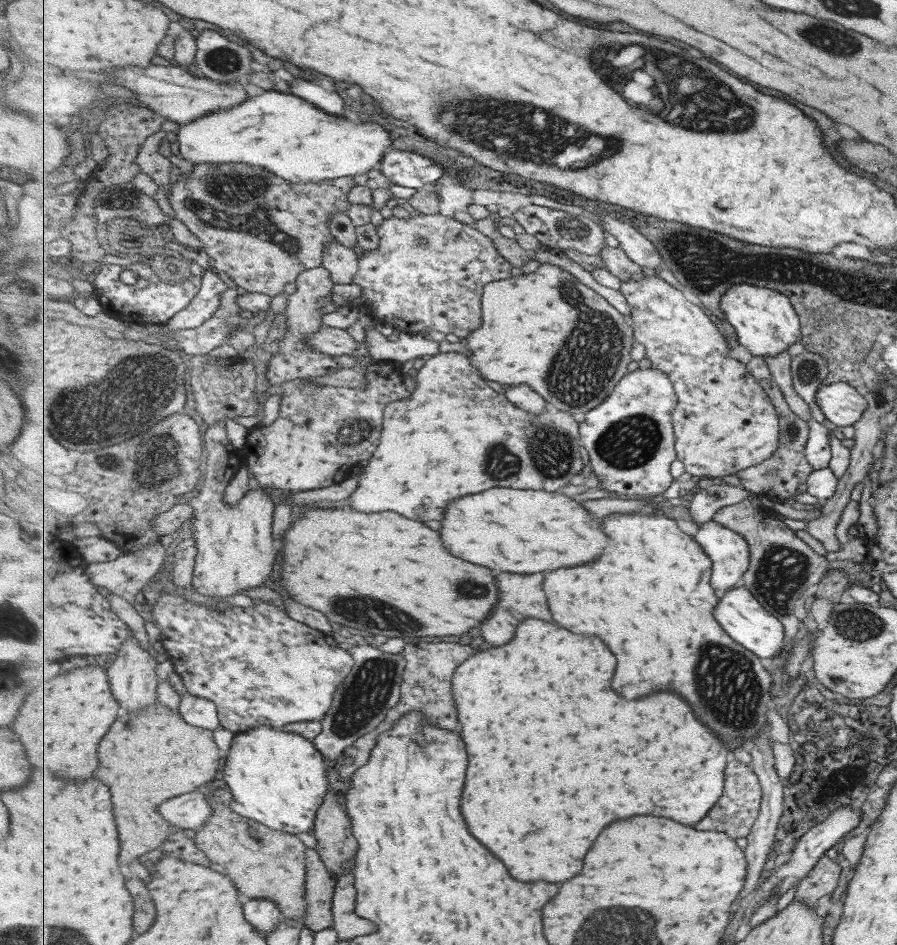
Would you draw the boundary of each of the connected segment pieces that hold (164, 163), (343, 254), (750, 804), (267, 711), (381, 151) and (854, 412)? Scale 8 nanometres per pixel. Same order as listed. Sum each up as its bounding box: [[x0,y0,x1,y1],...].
[[137,131,173,187],[323,240,359,284],[693,758,764,840],[152,592,356,734],[171,92,393,183],[814,382,866,428]]

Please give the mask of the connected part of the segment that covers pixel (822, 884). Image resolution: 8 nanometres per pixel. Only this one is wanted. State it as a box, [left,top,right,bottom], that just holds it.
[794,854,840,908]

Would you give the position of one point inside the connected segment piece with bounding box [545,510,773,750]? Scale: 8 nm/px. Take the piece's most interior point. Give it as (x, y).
(651, 600)

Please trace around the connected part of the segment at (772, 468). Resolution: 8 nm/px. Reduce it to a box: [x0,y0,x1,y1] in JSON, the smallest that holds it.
[735,380,812,501]

